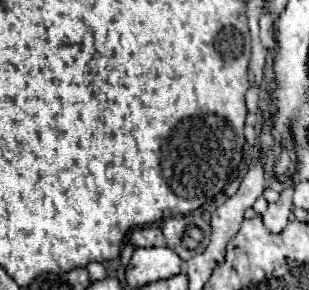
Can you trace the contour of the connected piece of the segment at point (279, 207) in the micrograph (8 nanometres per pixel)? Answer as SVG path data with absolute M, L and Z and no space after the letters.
M285 188L281 192L281 198L275 204L269 204L267 212L263 214L263 224L271 234L279 234L287 226L287 218L291 214L291 196L293 188Z

